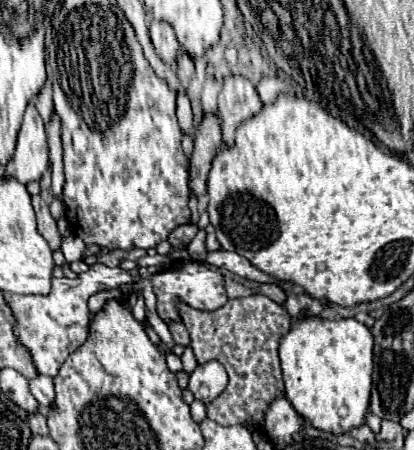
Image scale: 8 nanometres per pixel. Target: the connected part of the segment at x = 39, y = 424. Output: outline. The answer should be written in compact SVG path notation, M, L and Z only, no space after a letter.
M28 414L28 426L32 430L32 434L48 434L48 426L42 414Z

